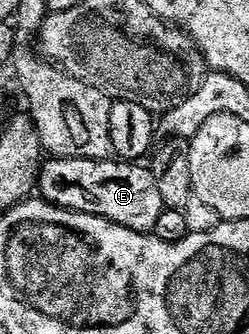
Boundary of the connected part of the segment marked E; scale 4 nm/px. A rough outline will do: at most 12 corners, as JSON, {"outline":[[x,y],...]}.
{"outline":[[49,158],[39,198],[151,233],[166,209],[147,166]]}

